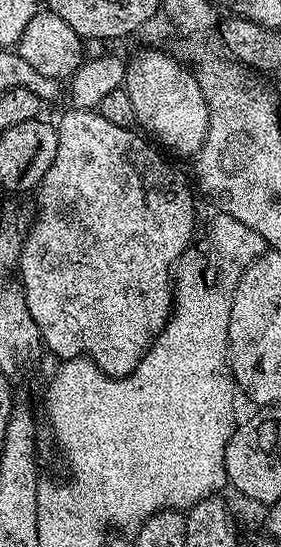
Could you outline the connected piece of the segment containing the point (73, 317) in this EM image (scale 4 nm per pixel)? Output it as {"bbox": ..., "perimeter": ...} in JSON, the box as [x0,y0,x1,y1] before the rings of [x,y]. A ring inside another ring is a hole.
{"bbox":[19,110,197,376],"perimeter":[[[69,110],[61,121],[56,121],[55,127],[57,129],[55,162],[35,189],[37,217],[32,217],[29,230],[25,234],[25,243],[21,246],[19,283],[25,291],[27,310],[31,310],[35,326],[39,326],[42,345],[48,351],[50,348],[55,355],[61,356],[62,361],[74,360],[77,356],[87,356],[109,376],[130,376],[145,357],[145,353],[149,351],[153,341],[169,323],[175,307],[175,295],[173,296],[173,284],[169,281],[169,271],[172,270],[173,263],[188,250],[189,243],[193,240],[193,223],[197,220],[197,212],[193,209],[194,189],[191,184],[189,189],[184,174],[179,169],[172,168],[164,160],[166,157],[144,135],[136,136],[133,128],[114,126],[96,110]]]}

